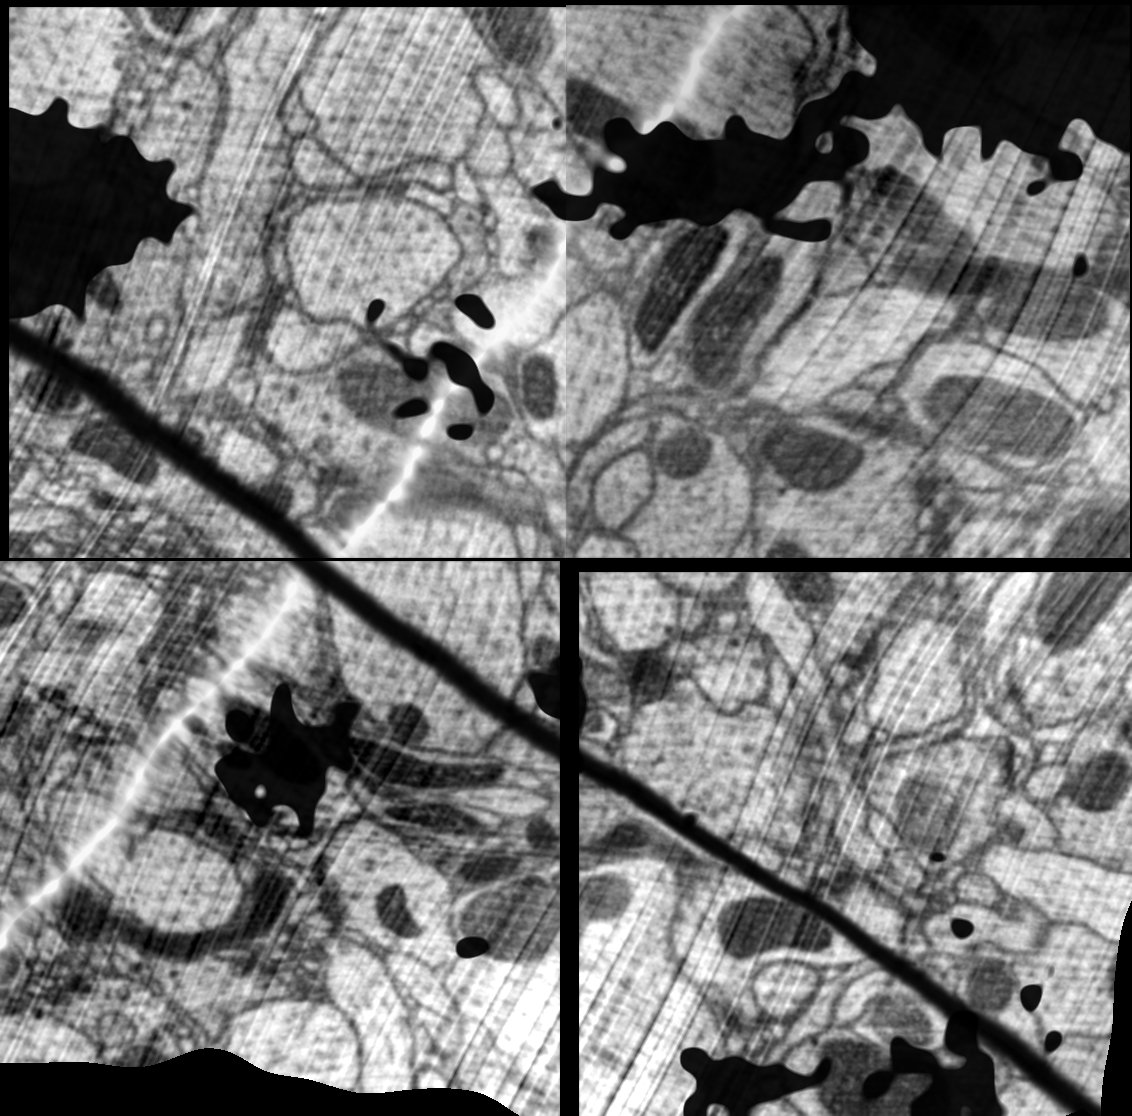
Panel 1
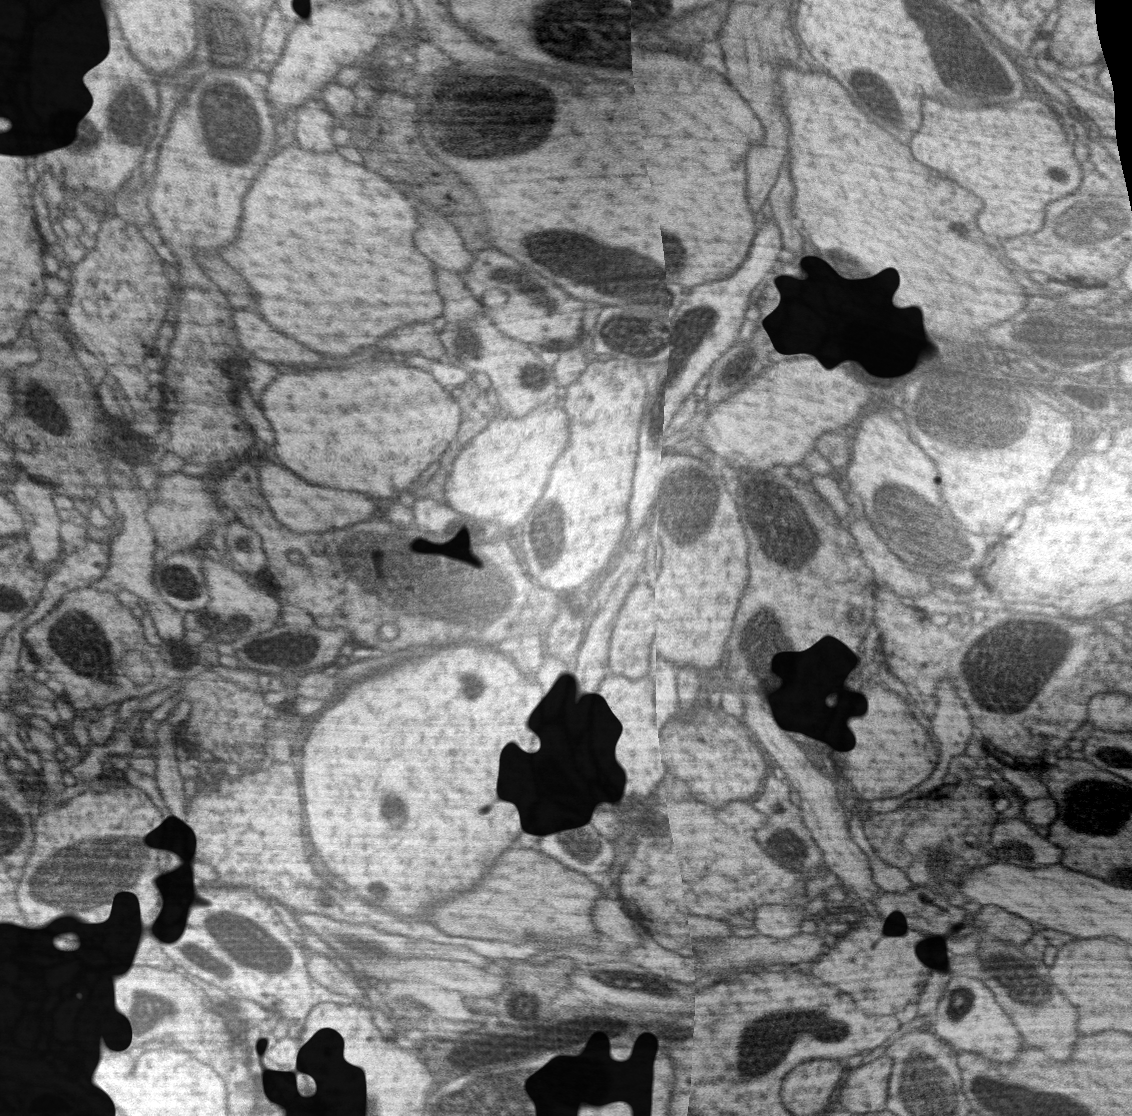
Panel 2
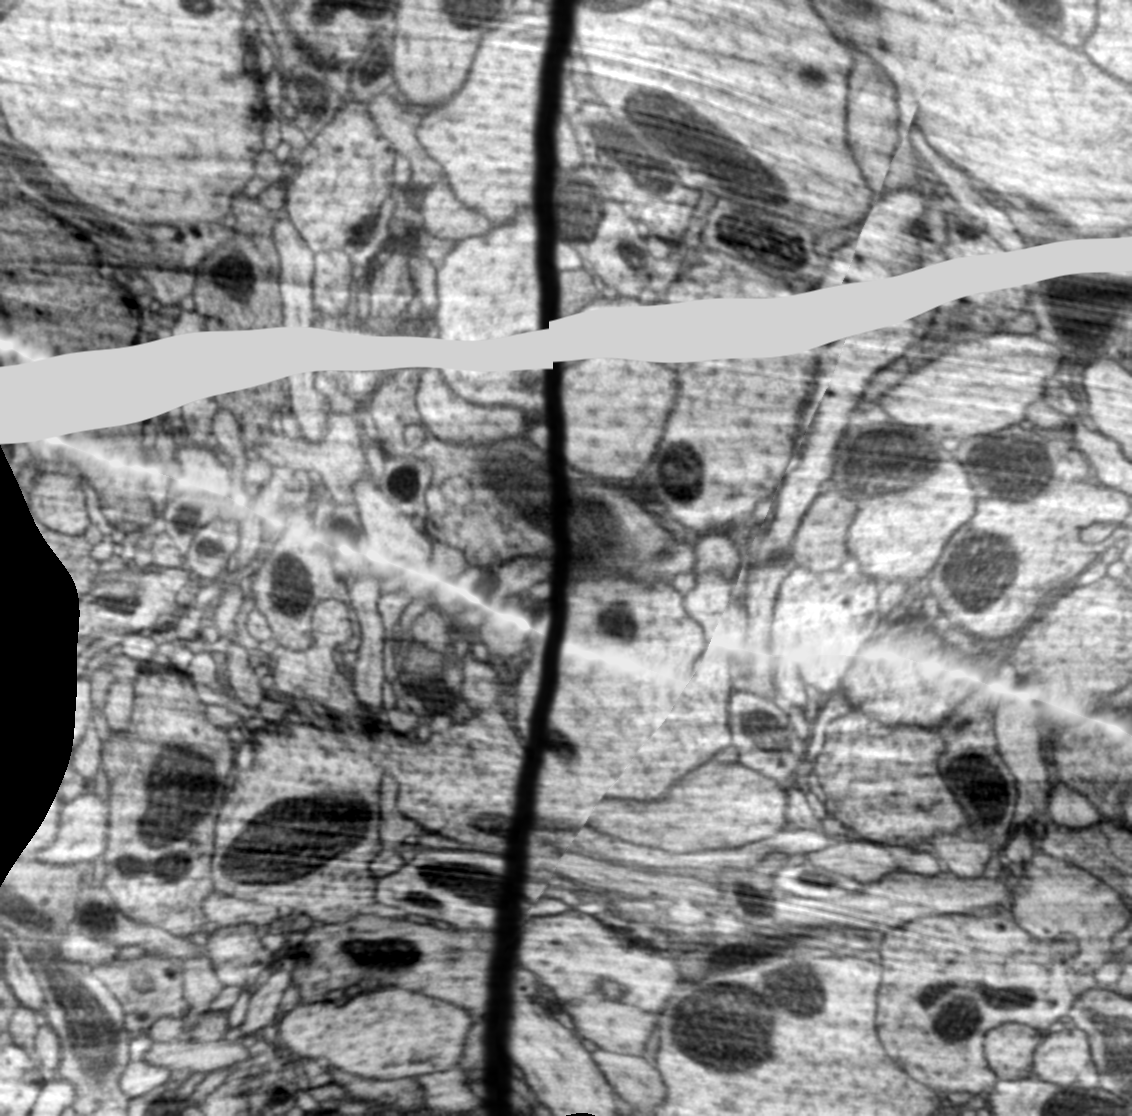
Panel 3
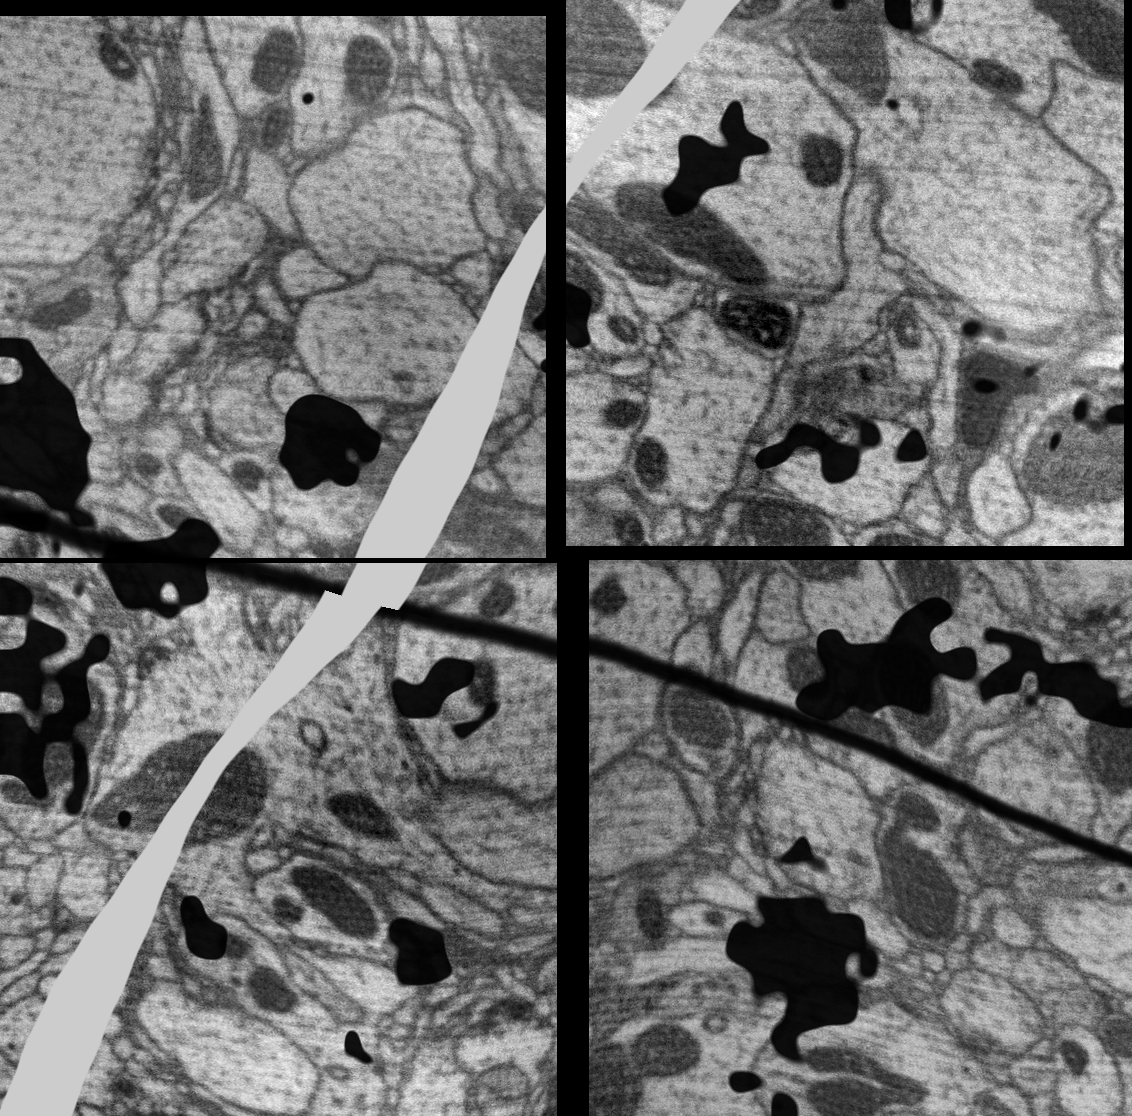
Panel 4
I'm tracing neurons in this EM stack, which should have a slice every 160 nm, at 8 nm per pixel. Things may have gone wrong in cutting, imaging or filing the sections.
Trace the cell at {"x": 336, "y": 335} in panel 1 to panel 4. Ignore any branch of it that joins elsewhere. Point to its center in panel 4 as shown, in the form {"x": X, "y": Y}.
{"x": 292, "y": 392}

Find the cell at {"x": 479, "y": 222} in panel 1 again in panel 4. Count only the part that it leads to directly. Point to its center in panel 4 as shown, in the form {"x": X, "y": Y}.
{"x": 570, "y": 360}

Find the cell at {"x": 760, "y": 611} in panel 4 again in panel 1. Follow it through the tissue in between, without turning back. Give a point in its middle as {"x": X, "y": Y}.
{"x": 617, "y": 494}

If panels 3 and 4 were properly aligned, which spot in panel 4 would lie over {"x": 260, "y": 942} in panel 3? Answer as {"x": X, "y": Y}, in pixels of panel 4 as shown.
{"x": 105, "y": 888}

